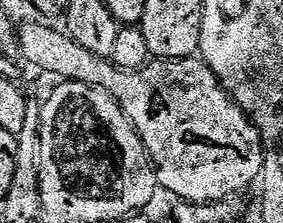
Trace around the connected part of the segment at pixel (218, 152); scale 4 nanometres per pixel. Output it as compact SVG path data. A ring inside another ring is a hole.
M32 21L24 25L22 23L18 30L21 58L24 61L27 60L32 66L60 77L58 79L84 82L88 86L106 90L115 98L146 146L161 190L169 189L174 196L181 197L178 198L181 202L206 205L227 202L236 197L235 193L250 188L252 184L255 186L260 181L266 154L262 135L249 116L222 89L213 70L201 58L159 58L151 60L145 66L129 69L119 67L109 58L94 55L63 30L58 31ZM200 81L208 81L208 106L198 97L204 91L204 85Z

